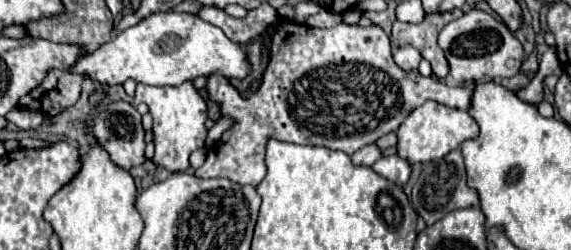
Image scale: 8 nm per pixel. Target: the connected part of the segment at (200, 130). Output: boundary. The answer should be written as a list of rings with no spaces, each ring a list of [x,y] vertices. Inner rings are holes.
[[[185,81],[177,87],[151,87],[145,83],[137,83],[135,97],[139,103],[149,105],[149,113],[153,117],[153,141],[155,141],[155,165],[161,165],[169,171],[187,171],[189,155],[205,145],[207,137],[207,103],[201,97],[199,89],[195,89],[193,81]]]

